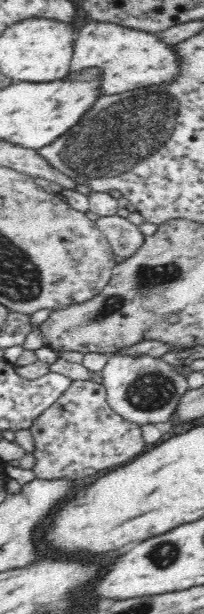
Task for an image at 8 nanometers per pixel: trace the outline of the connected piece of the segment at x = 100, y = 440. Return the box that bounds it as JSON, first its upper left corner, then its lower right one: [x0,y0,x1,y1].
[29,380,146,481]

